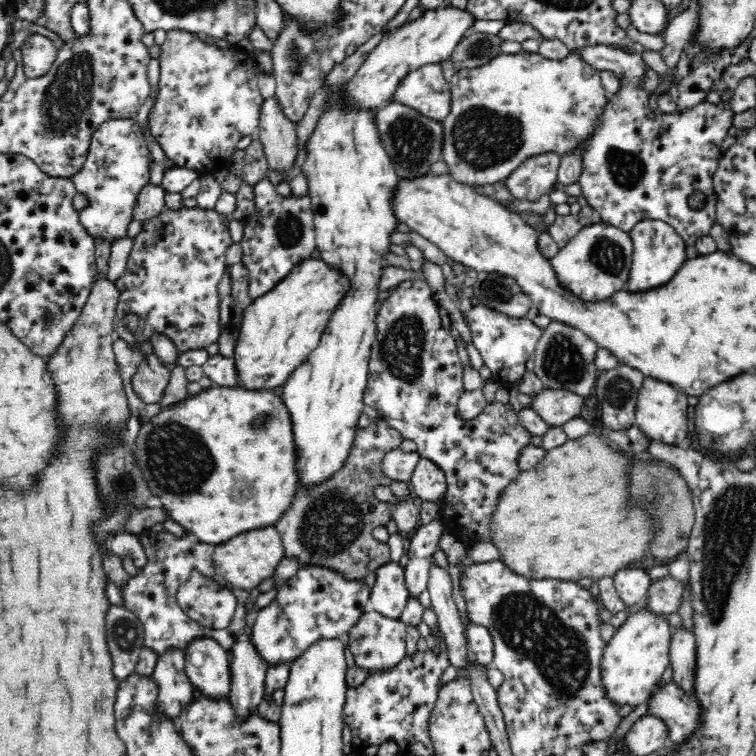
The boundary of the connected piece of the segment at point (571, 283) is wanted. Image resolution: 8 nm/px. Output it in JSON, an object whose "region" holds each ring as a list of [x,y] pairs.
{"region":[[[602,222],[582,227],[549,261],[554,275],[574,296],[582,301],[603,301],[615,292],[626,289],[632,254],[633,241],[629,232]]]}

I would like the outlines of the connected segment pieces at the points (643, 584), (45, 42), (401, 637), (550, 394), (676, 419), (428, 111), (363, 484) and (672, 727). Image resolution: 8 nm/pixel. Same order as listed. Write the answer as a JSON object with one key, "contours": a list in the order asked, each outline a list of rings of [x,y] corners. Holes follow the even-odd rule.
{"contours":[[[[633,567],[616,572],[612,578],[623,603],[631,608],[642,605],[653,582],[644,569]]],[[[33,34],[20,46],[20,66],[27,78],[40,78],[53,67],[56,45],[46,36]]],[[[368,609],[343,638],[350,663],[370,673],[394,668],[406,657],[406,625],[400,619],[390,619]]],[[[546,389],[532,394],[529,407],[551,427],[561,427],[572,418],[580,417],[584,397],[566,390]]],[[[645,377],[643,386],[638,393],[635,424],[640,427],[648,439],[664,442],[669,446],[688,446],[688,402],[687,394],[675,389],[670,384]]],[[[440,63],[424,65],[406,73],[390,99],[392,102],[401,102],[402,105],[408,106],[432,120],[441,122],[451,108],[450,84],[446,83],[442,75]]],[[[372,421],[368,427],[357,430],[357,435],[346,462],[338,472],[322,481],[319,485],[303,486],[298,489],[289,509],[276,522],[278,534],[285,548],[285,556],[296,556],[302,566],[314,564],[338,571],[343,578],[364,581],[364,577],[372,570],[379,569],[390,562],[390,549],[387,542],[378,541],[372,535],[375,526],[386,525],[393,516],[393,510],[400,501],[412,496],[408,482],[390,479],[382,472],[381,463],[385,455],[393,449],[400,449],[404,436],[383,421]],[[377,486],[388,486],[393,494],[393,501],[382,502],[374,495]]],[[[672,680],[658,685],[646,701],[646,714],[654,715],[666,723],[668,738],[674,743],[690,738],[700,724],[700,703],[688,695]]]]}

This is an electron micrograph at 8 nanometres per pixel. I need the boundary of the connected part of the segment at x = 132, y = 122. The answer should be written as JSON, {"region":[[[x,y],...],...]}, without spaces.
{"region":[[[135,119],[109,120],[93,132],[85,163],[71,176],[77,193],[86,197],[87,205],[79,210],[79,219],[93,238],[106,238],[106,242],[112,242],[112,238],[127,235],[126,228],[134,221],[138,195],[150,182],[150,160],[146,140]]]}

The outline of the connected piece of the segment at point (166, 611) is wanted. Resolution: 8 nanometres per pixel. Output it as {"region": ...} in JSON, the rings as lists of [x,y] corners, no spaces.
{"region":[[[145,530],[141,534],[134,534],[147,554],[147,565],[138,569],[137,574],[128,579],[126,586],[121,588],[123,604],[141,620],[144,631],[144,644],[146,647],[156,651],[159,655],[165,654],[173,647],[185,650],[189,643],[195,639],[202,639],[206,636],[213,638],[220,643],[227,651],[236,642],[238,634],[246,626],[246,610],[244,604],[248,600],[248,591],[232,588],[232,594],[236,597],[236,610],[230,624],[226,628],[214,630],[192,620],[177,603],[177,591],[180,586],[189,580],[190,575],[198,572],[213,579],[218,578],[214,569],[213,554],[215,545],[201,543],[194,535],[184,534],[177,537],[169,531],[152,532]]]}

